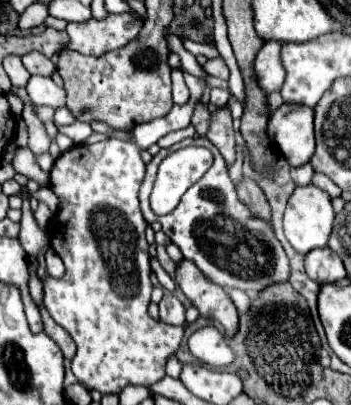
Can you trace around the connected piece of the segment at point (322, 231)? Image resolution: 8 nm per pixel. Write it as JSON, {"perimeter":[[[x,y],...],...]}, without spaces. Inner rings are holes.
{"perimeter":[[[312,184],[302,186],[296,188],[288,198],[288,206],[284,212],[284,234],[296,252],[308,254],[314,248],[324,248],[328,244],[332,232],[332,220],[334,220],[334,210],[330,204],[330,196]]]}

